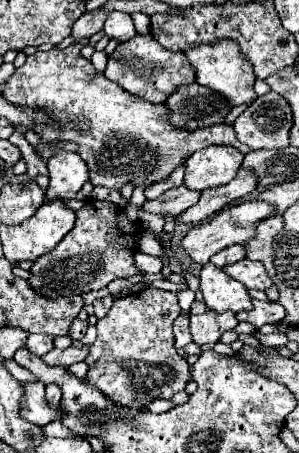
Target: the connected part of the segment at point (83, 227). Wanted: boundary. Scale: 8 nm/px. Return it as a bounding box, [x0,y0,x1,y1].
[29,198,141,298]

